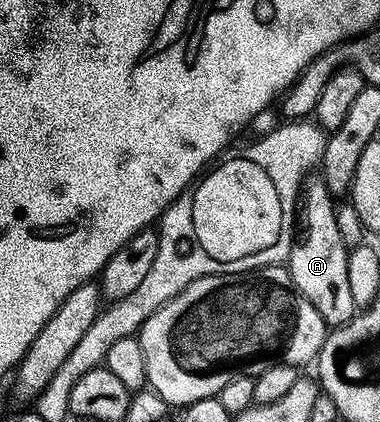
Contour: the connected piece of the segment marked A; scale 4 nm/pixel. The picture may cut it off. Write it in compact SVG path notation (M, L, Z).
M335 205L299 207L298 229L286 265L298 292L318 308L318 316L322 316L322 320L332 328L346 325L358 313L346 277L348 252L349 247L345 246L338 232Z

